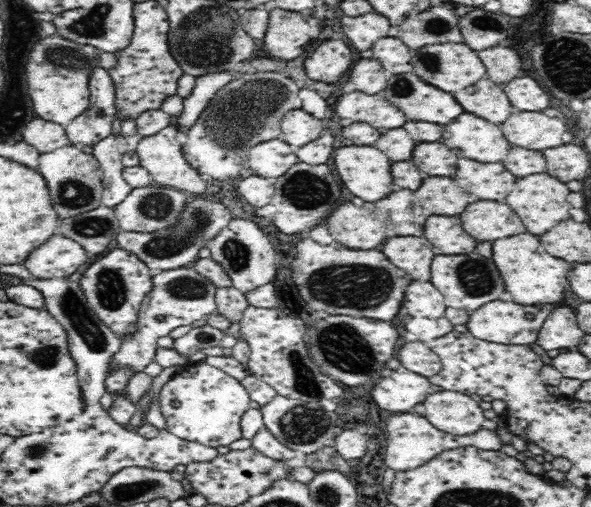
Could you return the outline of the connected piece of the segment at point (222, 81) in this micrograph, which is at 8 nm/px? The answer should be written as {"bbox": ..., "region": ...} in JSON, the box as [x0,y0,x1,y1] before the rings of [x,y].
{"bbox":[176,70,234,130],"region":[[[233,70],[222,72],[208,72],[203,76],[195,78],[195,86],[188,96],[182,98],[182,112],[176,116],[176,126],[179,130],[190,128],[202,112],[212,97],[222,89],[226,83],[234,80],[231,74]]]}

